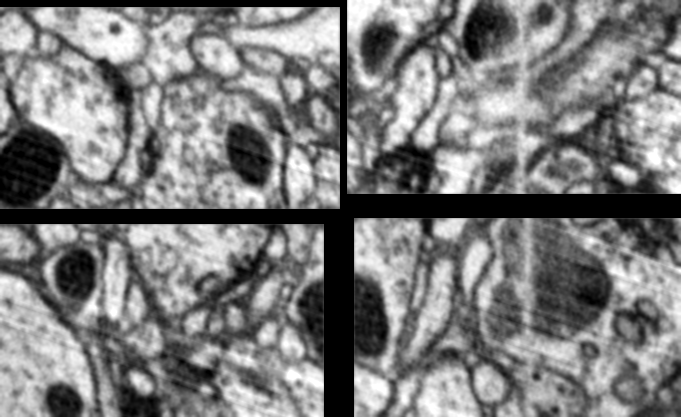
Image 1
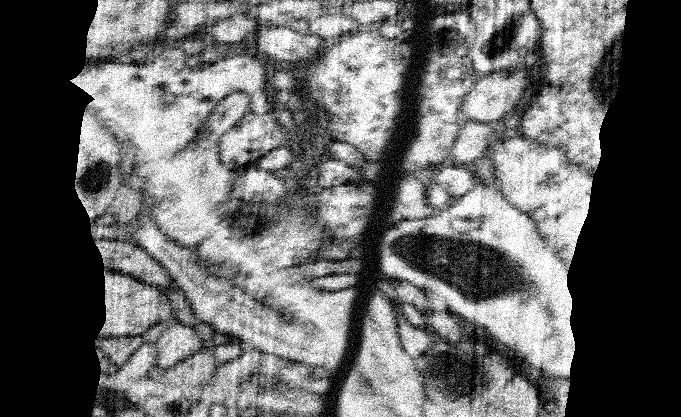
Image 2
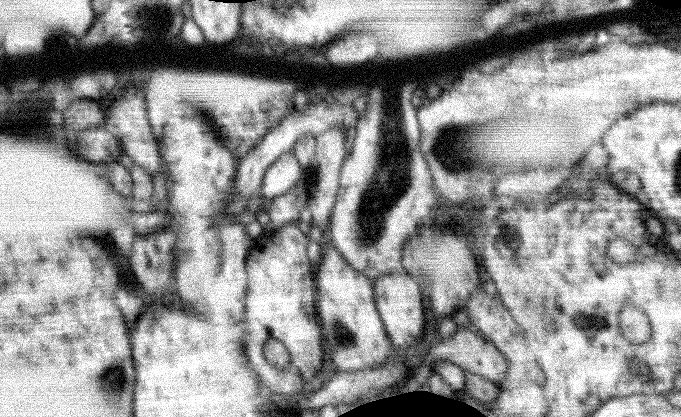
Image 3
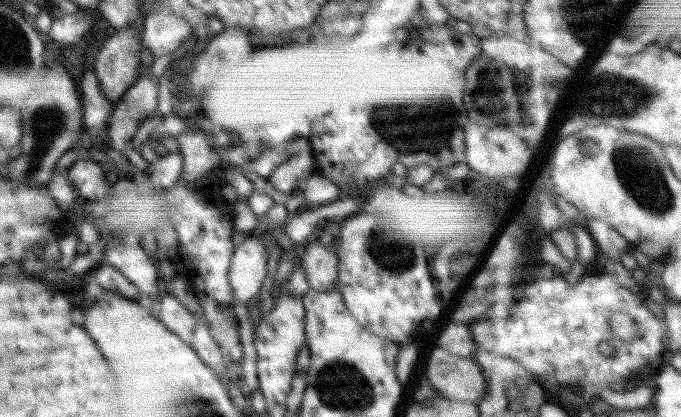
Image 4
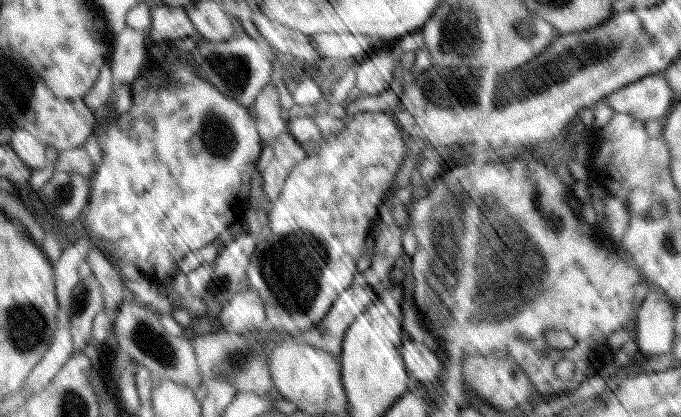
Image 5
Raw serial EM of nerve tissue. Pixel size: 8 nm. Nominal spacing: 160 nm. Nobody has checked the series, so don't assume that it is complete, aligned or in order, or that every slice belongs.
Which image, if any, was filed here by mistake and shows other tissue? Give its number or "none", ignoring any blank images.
none

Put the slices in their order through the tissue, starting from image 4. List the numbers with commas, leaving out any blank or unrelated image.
4, 3, 2, 1, 5

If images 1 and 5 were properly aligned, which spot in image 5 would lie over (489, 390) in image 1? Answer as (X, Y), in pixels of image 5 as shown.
(415, 367)

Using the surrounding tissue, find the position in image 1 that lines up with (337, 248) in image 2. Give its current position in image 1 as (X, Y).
(380, 238)

